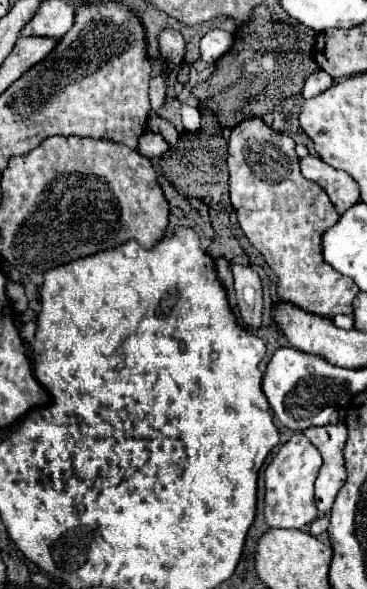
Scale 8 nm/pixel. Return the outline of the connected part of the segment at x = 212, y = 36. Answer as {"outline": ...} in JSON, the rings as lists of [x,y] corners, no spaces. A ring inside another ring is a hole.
{"outline":[[[211,30],[200,40],[199,50],[201,58],[206,63],[214,63],[220,59],[228,49],[232,48],[234,35],[224,30]]]}

